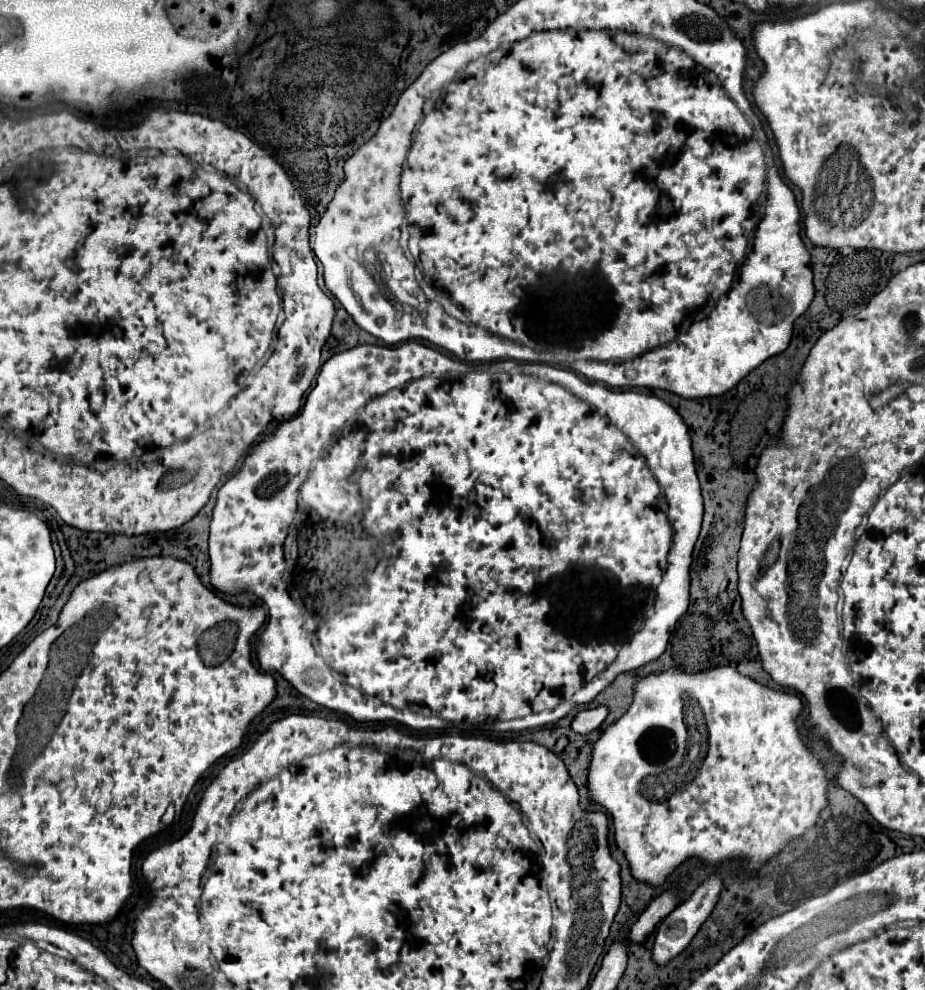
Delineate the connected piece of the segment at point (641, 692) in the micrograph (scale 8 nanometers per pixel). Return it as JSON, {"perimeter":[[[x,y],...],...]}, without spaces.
{"perimeter":[[[718,665],[700,673],[686,673],[680,669],[668,669],[662,673],[650,673],[644,679],[638,679],[634,683],[634,701],[630,709],[612,725],[608,725],[598,741],[592,747],[592,759],[588,765],[588,799],[594,805],[604,807],[614,825],[614,841],[616,847],[624,853],[632,877],[636,881],[648,883],[650,887],[664,885],[666,877],[674,873],[686,859],[700,859],[706,865],[720,865],[722,861],[746,861],[744,867],[740,867],[740,877],[750,877],[752,871],[758,871],[764,863],[768,863],[774,855],[782,851],[782,847],[802,837],[804,831],[808,831],[812,825],[816,825],[822,809],[828,807],[828,779],[826,771],[822,767],[822,759],[810,751],[806,741],[800,735],[800,729],[796,725],[796,719],[800,717],[804,705],[798,695],[788,690],[771,689],[766,685],[760,685],[758,681],[740,675],[730,665]]]}

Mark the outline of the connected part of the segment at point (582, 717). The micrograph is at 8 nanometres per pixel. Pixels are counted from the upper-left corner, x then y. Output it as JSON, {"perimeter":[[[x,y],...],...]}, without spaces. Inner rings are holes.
{"perimeter":[[[604,705],[594,707],[594,709],[582,709],[572,719],[570,729],[576,731],[576,733],[582,733],[582,735],[590,733],[590,731],[594,731],[594,729],[598,729],[602,725],[602,721],[606,719],[606,713],[608,713],[608,709]]]}

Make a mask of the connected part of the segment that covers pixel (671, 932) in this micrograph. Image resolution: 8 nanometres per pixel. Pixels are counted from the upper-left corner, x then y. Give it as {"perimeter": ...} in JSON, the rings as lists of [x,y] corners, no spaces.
{"perimeter":[[[712,875],[710,879],[706,879],[694,893],[690,899],[686,899],[682,905],[678,905],[660,925],[658,925],[658,933],[656,933],[656,941],[654,941],[654,949],[652,949],[652,961],[656,965],[666,965],[670,963],[670,959],[674,959],[676,955],[680,955],[688,943],[692,941],[692,937],[696,935],[696,931],[700,929],[700,925],[706,921],[706,917],[712,913],[716,901],[718,901],[718,893],[722,889],[722,881],[718,875]]]}

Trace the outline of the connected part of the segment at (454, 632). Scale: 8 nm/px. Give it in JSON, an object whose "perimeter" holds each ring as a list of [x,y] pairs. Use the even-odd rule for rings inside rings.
{"perimeter":[[[414,341],[396,345],[396,347],[388,347],[388,345],[358,345],[358,347],[354,347],[354,349],[348,349],[348,351],[342,351],[342,353],[334,353],[334,355],[322,365],[322,369],[320,369],[320,373],[318,373],[318,377],[316,377],[316,387],[308,393],[308,399],[306,399],[306,403],[304,403],[304,409],[298,411],[292,419],[280,421],[278,427],[276,427],[272,433],[268,433],[258,445],[254,445],[254,447],[248,451],[248,455],[246,455],[242,467],[240,467],[240,471],[234,473],[234,475],[220,487],[220,491],[218,491],[218,501],[216,501],[214,515],[212,515],[212,523],[210,523],[210,583],[212,583],[212,587],[216,587],[220,593],[226,593],[226,595],[242,595],[242,593],[254,595],[254,599],[262,601],[262,603],[268,607],[268,621],[266,621],[264,631],[258,635],[258,641],[256,641],[256,657],[258,657],[258,663],[260,663],[260,667],[262,667],[264,671],[278,671],[278,673],[280,673],[298,693],[302,693],[302,695],[308,697],[310,701],[314,701],[314,703],[318,703],[318,705],[322,705],[322,707],[328,707],[328,709],[332,709],[332,711],[346,713],[346,715],[350,715],[352,719],[362,721],[362,723],[364,723],[364,721],[398,721],[398,723],[408,725],[408,727],[412,727],[412,729],[442,729],[442,727],[446,727],[446,721],[484,723],[484,721],[492,721],[492,719],[513,719],[509,721],[496,720],[490,725],[490,729],[494,729],[494,731],[522,731],[553,724],[554,721],[562,719],[568,711],[572,711],[576,705],[590,703],[590,701],[582,701],[582,699],[594,699],[602,689],[606,689],[606,687],[616,679],[616,675],[626,673],[626,671],[634,671],[634,669],[646,665],[648,661],[658,659],[658,657],[664,653],[664,649],[666,649],[666,645],[668,645],[668,639],[670,639],[670,633],[672,633],[676,621],[678,621],[678,619],[686,613],[686,609],[688,609],[688,599],[690,599],[690,595],[688,595],[688,589],[690,589],[690,573],[688,573],[688,569],[690,569],[690,563],[692,563],[692,549],[694,549],[694,543],[696,543],[696,539],[698,539],[700,525],[702,525],[702,495],[700,495],[700,483],[698,483],[698,477],[696,477],[696,467],[694,467],[694,457],[692,457],[688,427],[684,425],[684,421],[680,419],[680,415],[678,415],[668,403],[664,403],[662,399],[658,399],[658,397],[654,397],[652,394],[640,393],[640,391],[635,389],[618,390],[600,385],[600,383],[588,383],[588,381],[584,381],[580,375],[576,375],[574,371],[562,369],[562,367],[552,367],[552,365],[546,365],[546,363],[528,363],[528,373],[532,373],[534,377],[532,377],[532,375],[526,375],[526,373],[518,373],[518,371],[506,371],[506,361],[503,360],[483,364],[466,363],[448,357],[448,355],[444,355],[444,353],[432,349],[432,347],[422,345],[422,343],[414,343]],[[356,413],[360,415],[358,422],[353,422],[351,426],[344,426],[346,425],[346,421],[352,419]],[[616,425],[620,425],[620,429],[624,429],[624,433],[628,433],[628,437],[632,437],[632,443],[634,443],[636,447],[628,441],[628,437],[626,437]],[[284,539],[286,539],[286,559],[288,559],[288,585],[290,585],[290,595],[292,595],[292,599],[294,599],[300,607],[304,607],[304,611],[306,611],[306,613],[304,613],[304,615],[306,615],[306,629],[308,629],[308,631],[310,631],[310,623],[314,623],[314,629],[312,629],[310,635],[308,635],[306,629],[304,629],[304,619],[302,619],[300,611],[298,611],[296,607],[292,607],[292,599],[290,599],[290,595],[288,595],[288,591],[286,591],[286,583],[284,583],[284,579],[282,579],[282,573],[284,573],[284,569],[286,569],[286,563],[284,563]],[[376,565],[380,565],[380,589],[376,589],[376,585],[372,585],[372,573],[376,573]],[[610,615],[616,615],[618,619],[628,619],[628,625],[630,625],[628,629],[636,627],[638,623],[644,623],[644,621],[646,621],[646,623],[644,623],[644,627],[642,627],[628,643],[622,645],[622,649],[620,649],[618,657],[614,659],[614,663],[610,663],[600,675],[596,675],[592,681],[588,681],[588,685],[584,685],[584,675],[586,675],[586,671],[584,671],[584,649],[586,649],[586,647],[592,647],[592,645],[594,645],[592,649],[596,649],[596,643],[598,643],[598,641],[596,641],[594,637],[586,637],[584,631],[580,631],[580,629],[578,629],[578,631],[572,631],[572,627],[574,627],[572,621],[574,621],[574,619],[610,619]]]}

